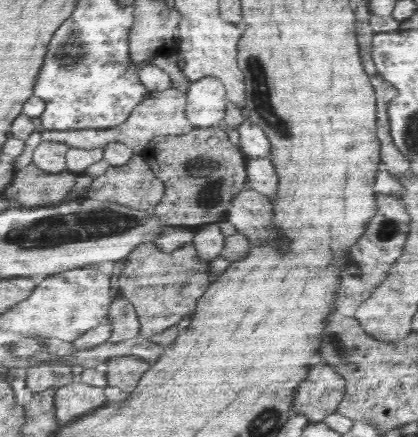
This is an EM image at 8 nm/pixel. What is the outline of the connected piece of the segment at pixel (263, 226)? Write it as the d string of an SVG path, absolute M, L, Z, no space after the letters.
M253 189L236 194L227 210L228 222L236 226L238 234L248 236L250 244L260 244L264 238L272 240L276 246L284 246L284 240L276 238L272 228L272 206L270 200Z

